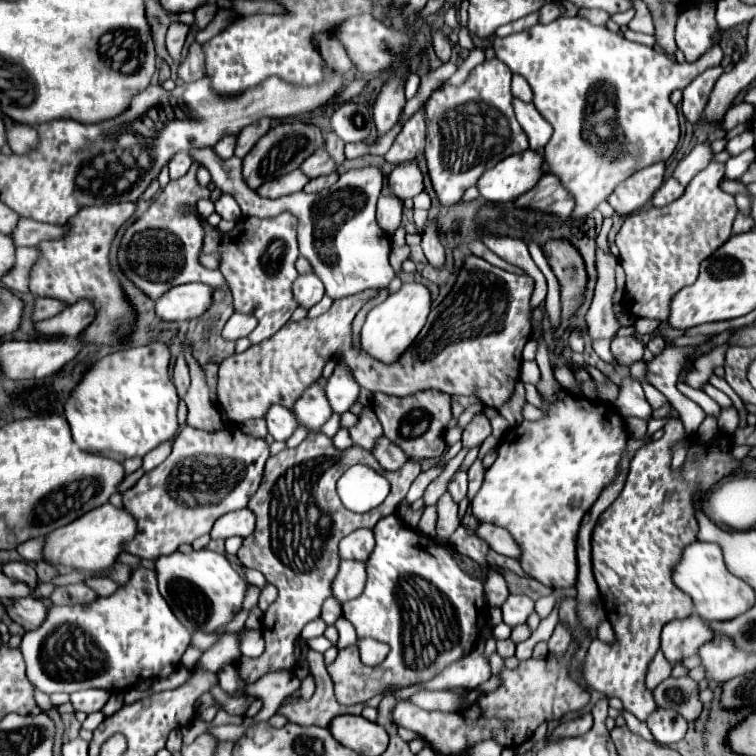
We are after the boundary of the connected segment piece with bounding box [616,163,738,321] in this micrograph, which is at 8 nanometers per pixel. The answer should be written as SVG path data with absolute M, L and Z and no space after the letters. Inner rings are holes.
M710 163L702 173L698 173L688 185L680 199L670 203L668 207L648 207L630 213L618 235L616 247L620 249L620 265L626 273L626 297L630 301L630 313L640 319L658 319L666 321L670 313L670 297L674 297L682 287L688 287L698 277L698 267L704 259L708 259L722 243L732 235L732 221L738 213L734 197L724 193L718 187L718 181L724 175L722 163Z

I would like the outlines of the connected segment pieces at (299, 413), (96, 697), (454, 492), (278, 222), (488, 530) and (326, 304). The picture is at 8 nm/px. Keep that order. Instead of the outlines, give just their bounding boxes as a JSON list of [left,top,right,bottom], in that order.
[[292,379,332,433],[70,689,110,713],[448,471,468,503],[202,213,298,345],[476,523,522,559],[307,294,333,318]]

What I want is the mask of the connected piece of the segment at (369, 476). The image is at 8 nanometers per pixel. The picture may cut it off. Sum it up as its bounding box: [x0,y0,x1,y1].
[337,465,388,513]

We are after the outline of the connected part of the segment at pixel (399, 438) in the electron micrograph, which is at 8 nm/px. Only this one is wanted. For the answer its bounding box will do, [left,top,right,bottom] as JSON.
[372,391,452,461]

